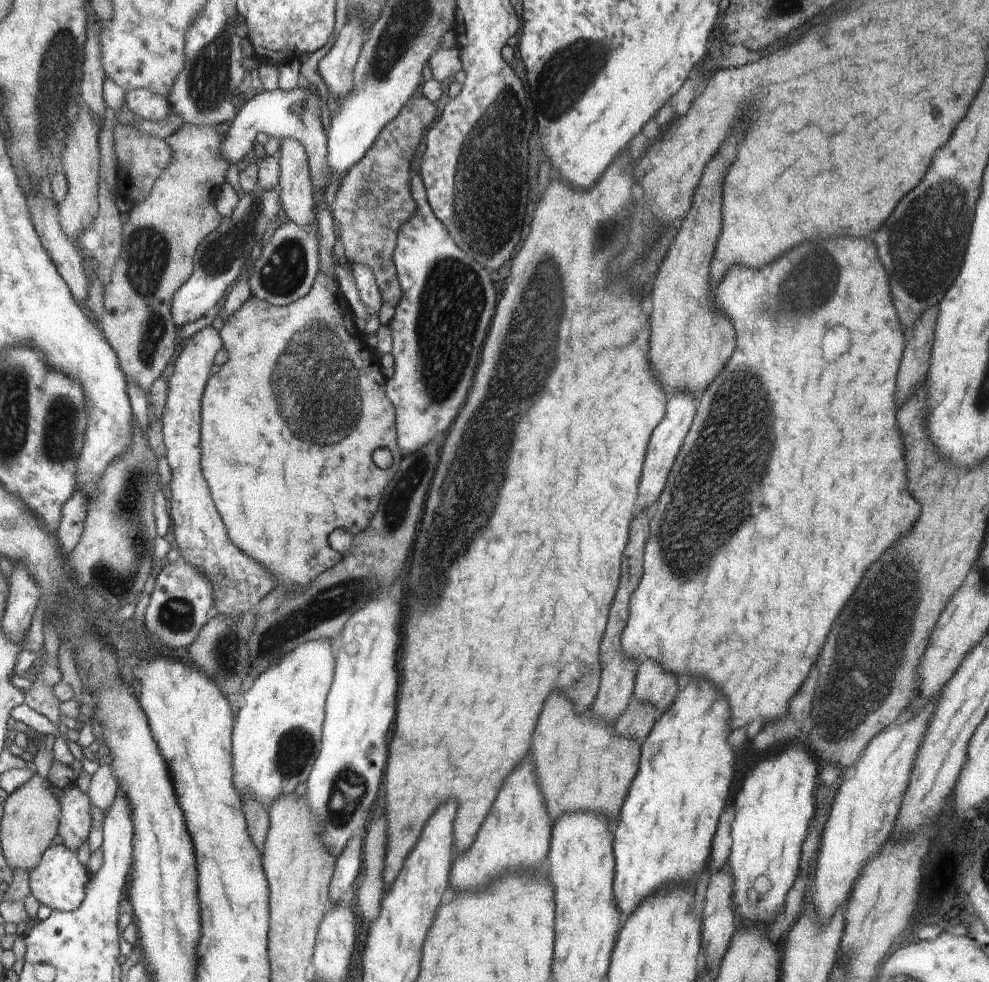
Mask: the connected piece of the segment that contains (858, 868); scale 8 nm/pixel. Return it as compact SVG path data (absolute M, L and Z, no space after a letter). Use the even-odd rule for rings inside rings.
M941 692L937 693L917 713L913 713L906 720L898 719L898 722L894 722L890 726L886 725L886 728L880 734L872 737L862 754L855 760L854 776L837 784L838 790L834 790L835 793L831 798L828 813L822 819L821 845L814 868L816 894L814 894L813 904L820 925L827 925L834 913L851 898L856 879L862 874L863 868L869 861L879 855L879 852L889 840L897 821L902 797L908 788L918 748L922 744L930 717L940 697Z

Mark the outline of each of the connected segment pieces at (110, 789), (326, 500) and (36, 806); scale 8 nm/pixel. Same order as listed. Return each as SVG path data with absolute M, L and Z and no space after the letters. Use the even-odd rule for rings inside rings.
M104 764L91 776L87 796L94 806L106 814L113 807L119 788L113 769L110 765Z
M319 271L310 293L294 301L291 305L276 306L254 295L248 297L238 307L238 310L225 320L219 330L222 340L225 341L225 349L229 357L221 369L214 376L210 376L204 389L204 396L202 396L202 424L200 424L202 426L202 472L208 483L210 496L216 510L225 524L230 540L242 552L258 561L258 564L264 565L270 572L273 572L278 583L288 583L290 588L306 583L311 584L312 579L316 579L324 571L328 571L330 566L333 567L343 557L328 546L328 534L332 530L340 528L342 524L356 524L356 534L364 531L372 514L376 512L376 506L384 494L384 488L388 487L386 484L392 480L392 476L398 468L398 462L402 460L400 444L397 440L397 428L394 428L395 408L392 408L388 394L384 394L386 380L382 376L380 362L376 360L372 350L360 338L352 336L350 332L344 332L334 322L334 316L340 314L340 310L336 306L338 296L334 292L334 290L338 290L338 287L339 285L334 280L330 280L330 276ZM382 446L392 448L394 464L388 470L380 470L372 462L372 452Z
M37 773L28 778L23 786L9 794L4 806L4 816L1 820L2 851L6 857L6 863L13 870L20 868L28 872L34 869L45 851L52 844L52 838L56 836L58 820L60 820L60 804L58 798L52 794L46 779Z

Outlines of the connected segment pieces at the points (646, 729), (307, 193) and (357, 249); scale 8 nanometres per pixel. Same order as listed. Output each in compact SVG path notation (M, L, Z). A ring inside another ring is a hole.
M632 698L625 711L621 712L615 722L615 733L632 737L641 744L650 734L651 728L662 713L653 704L646 701L636 701Z
M281 139L278 155L280 196L286 216L299 225L314 222L314 188L304 145L296 139Z
M420 92L413 100L402 108L402 113L389 126L382 136L378 136L378 144L370 148L370 152L346 174L346 184L338 188L334 199L334 220L340 227L340 242L344 254L351 265L364 264L374 274L376 286L382 300L396 308L402 298L402 288L398 282L398 274L392 256L396 248L398 230L402 224L410 222L417 211L410 184L410 166L408 160L419 146L418 140L424 134L424 128L436 116L436 102L428 100L426 94Z

